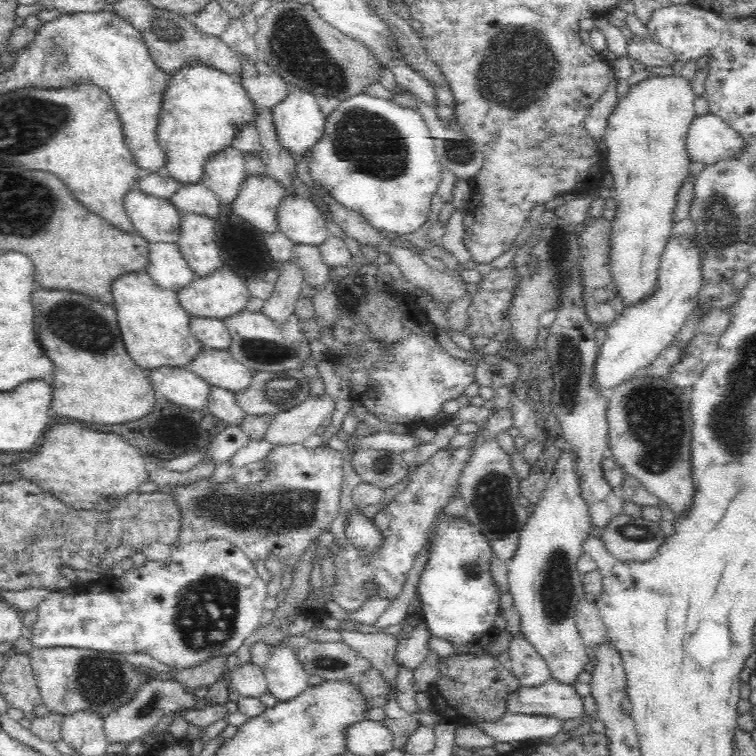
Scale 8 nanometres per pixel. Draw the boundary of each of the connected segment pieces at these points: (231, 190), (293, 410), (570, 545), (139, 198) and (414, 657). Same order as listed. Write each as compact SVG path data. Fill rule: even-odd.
M232 146L230 149L216 153L207 162L200 182L218 197L222 205L232 206L247 178L245 158Z
M325 392L322 394L308 394L305 400L295 406L287 406L287 411L278 413L269 422L265 440L272 443L272 445L292 445L293 443L303 443L306 439L316 434L321 430L321 424L326 418L332 416L336 410L336 400Z
M572 444L561 448L551 478L538 503L529 509L528 520L519 532L518 550L507 565L509 592L520 613L521 635L548 665L550 679L572 687L584 672L584 666L593 660L575 619L578 600L585 594L575 564L594 530L584 501L579 464L579 451Z
M135 189L127 194L125 207L137 234L149 243L177 244L183 215L172 202Z
M423 622L412 626L412 630L398 641L397 662L401 662L412 669L422 664L429 648L429 640L434 637L428 625Z

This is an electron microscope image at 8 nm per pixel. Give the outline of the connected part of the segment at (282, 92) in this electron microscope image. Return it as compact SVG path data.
M244 74L239 80L258 110L273 110L290 96L286 82L276 76L259 74L257 78Z

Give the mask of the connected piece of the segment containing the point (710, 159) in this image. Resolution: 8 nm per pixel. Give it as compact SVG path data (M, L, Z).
M709 112L692 121L686 146L691 162L706 166L739 161L754 141L753 136L744 136L731 123Z

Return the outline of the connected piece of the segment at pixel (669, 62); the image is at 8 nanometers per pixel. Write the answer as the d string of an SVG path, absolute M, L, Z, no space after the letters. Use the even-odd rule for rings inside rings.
M636 37L627 43L627 54L645 66L672 66L676 62L676 55L665 46L651 39L640 41Z

